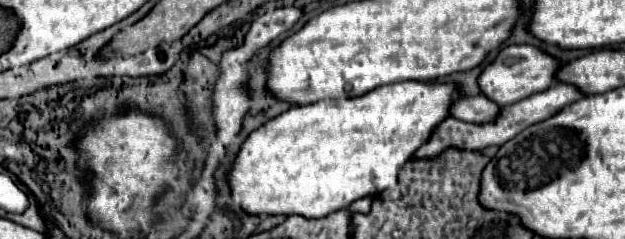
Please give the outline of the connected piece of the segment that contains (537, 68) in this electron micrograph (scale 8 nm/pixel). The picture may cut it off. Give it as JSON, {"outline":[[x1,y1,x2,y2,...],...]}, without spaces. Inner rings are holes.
{"outline":[[528,44,508,46,500,50,498,56,482,70,482,74,478,76,478,86,486,98,496,102,498,106,506,106,526,96,532,96,544,88,550,88,550,84,554,82,552,76,556,76,558,66,560,66,558,60,554,60,546,52,540,52,534,46,528,46]]}

